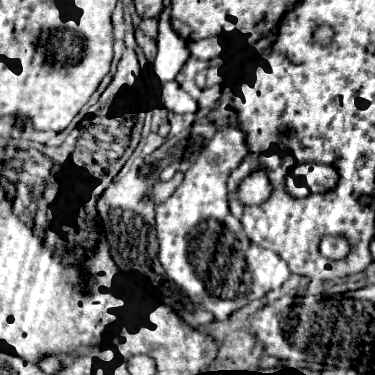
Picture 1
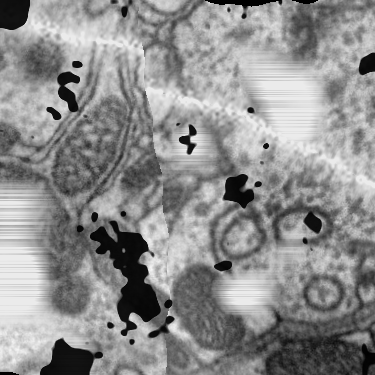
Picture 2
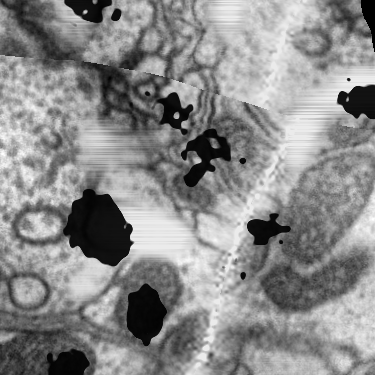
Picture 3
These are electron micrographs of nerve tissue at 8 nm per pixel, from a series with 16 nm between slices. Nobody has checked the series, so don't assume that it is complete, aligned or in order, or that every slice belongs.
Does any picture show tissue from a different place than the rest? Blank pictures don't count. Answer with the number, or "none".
none

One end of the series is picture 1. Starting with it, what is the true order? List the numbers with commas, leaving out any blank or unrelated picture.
1, 2, 3

